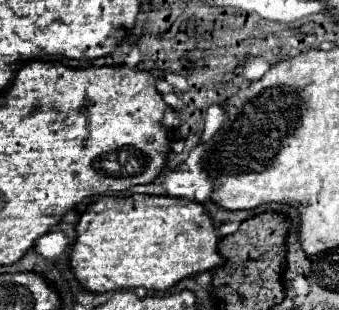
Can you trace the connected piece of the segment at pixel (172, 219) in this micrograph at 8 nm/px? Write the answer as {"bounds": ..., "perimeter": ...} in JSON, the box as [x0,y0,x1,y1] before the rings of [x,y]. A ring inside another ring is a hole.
{"bounds":[69,194,223,294],"perimeter":[[[143,194],[127,198],[105,196],[87,206],[87,210],[75,224],[75,232],[77,238],[69,256],[73,276],[81,282],[85,290],[97,294],[139,286],[147,290],[167,290],[179,280],[195,276],[199,272],[207,272],[223,262],[217,252],[219,236],[213,222],[205,214],[203,206],[191,200],[169,196],[143,196]]]}

